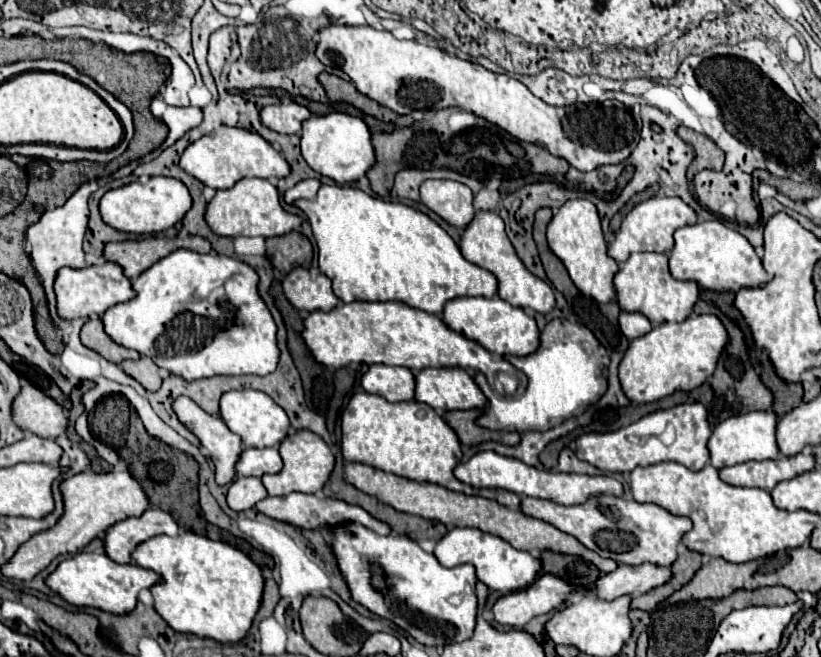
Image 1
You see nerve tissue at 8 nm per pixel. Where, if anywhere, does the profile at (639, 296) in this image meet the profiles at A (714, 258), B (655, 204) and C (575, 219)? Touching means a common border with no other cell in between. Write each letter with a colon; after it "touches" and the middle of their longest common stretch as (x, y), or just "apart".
A: touches (680, 279)
B: touches (644, 251)
C: touches (613, 282)

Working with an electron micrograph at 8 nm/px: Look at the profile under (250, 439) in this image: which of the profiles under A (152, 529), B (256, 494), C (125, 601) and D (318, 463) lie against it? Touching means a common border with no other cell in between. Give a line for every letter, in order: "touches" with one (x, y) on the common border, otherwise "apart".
A: apart
B: apart
C: apart
D: touches (284, 439)

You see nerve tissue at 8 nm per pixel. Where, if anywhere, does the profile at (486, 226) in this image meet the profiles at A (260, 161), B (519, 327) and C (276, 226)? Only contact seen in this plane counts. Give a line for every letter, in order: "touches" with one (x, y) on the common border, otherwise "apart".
A: apart
B: touches (513, 305)
C: apart

